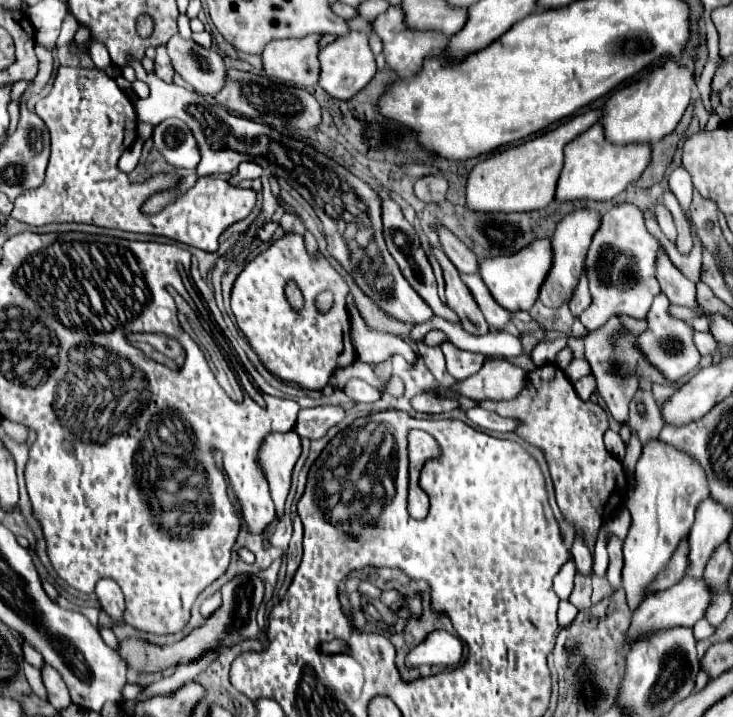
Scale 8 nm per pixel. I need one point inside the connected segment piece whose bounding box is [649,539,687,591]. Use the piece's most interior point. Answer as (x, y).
(676, 570)

